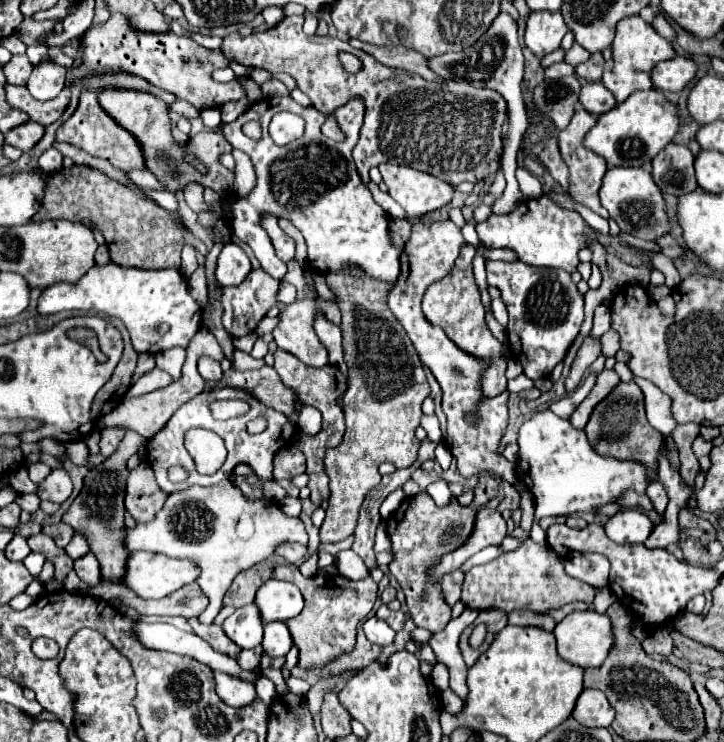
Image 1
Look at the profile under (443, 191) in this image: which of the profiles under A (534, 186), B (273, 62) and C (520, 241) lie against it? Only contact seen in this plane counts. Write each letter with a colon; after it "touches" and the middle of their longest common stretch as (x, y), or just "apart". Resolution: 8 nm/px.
A: apart
B: touches (418, 170)
C: apart

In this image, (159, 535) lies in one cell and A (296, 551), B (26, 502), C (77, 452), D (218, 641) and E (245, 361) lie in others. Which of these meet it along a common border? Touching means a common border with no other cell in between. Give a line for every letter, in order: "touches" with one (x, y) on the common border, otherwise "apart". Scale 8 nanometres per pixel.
A: touches (288, 541)
B: apart
C: apart
D: touches (203, 623)
E: apart

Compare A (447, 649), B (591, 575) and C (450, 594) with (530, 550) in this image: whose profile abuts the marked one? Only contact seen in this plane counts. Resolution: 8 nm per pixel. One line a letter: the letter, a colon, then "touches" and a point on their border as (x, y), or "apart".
A: touches (472, 608)
B: touches (576, 578)
C: touches (461, 586)

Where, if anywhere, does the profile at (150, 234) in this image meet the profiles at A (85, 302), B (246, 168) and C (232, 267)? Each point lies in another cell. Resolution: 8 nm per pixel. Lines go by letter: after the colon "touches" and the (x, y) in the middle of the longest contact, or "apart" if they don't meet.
A: touches (143, 268)
B: apart
C: apart

